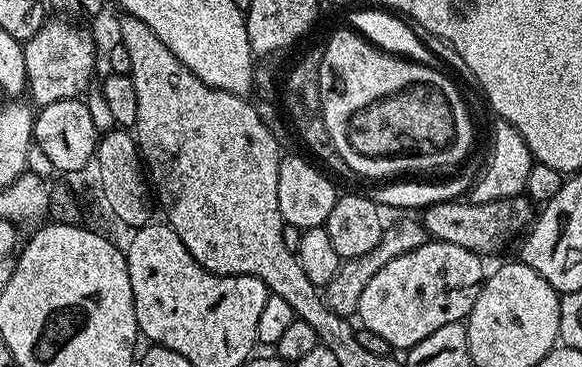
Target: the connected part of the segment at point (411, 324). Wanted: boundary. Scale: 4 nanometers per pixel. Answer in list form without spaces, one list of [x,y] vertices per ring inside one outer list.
[[[431,239],[414,251],[406,251],[406,255],[398,255],[398,259],[390,259],[366,283],[362,299],[358,299],[359,324],[374,331],[374,335],[382,335],[393,350],[412,349],[414,343],[422,343],[438,327],[467,318],[486,280],[486,268],[480,261],[481,254],[466,251],[466,247]]]

